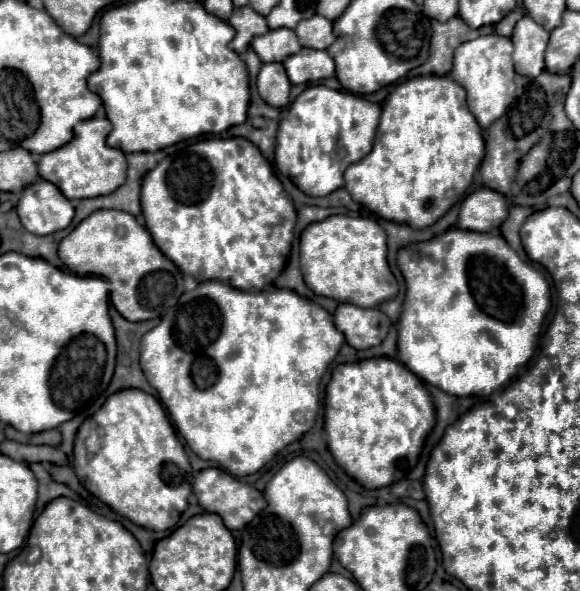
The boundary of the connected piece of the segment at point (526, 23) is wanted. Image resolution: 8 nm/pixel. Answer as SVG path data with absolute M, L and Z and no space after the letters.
M524 16L514 26L510 40L514 44L514 52L512 52L514 70L530 78L536 78L538 74L542 74L548 32L540 24L536 24L530 16Z

